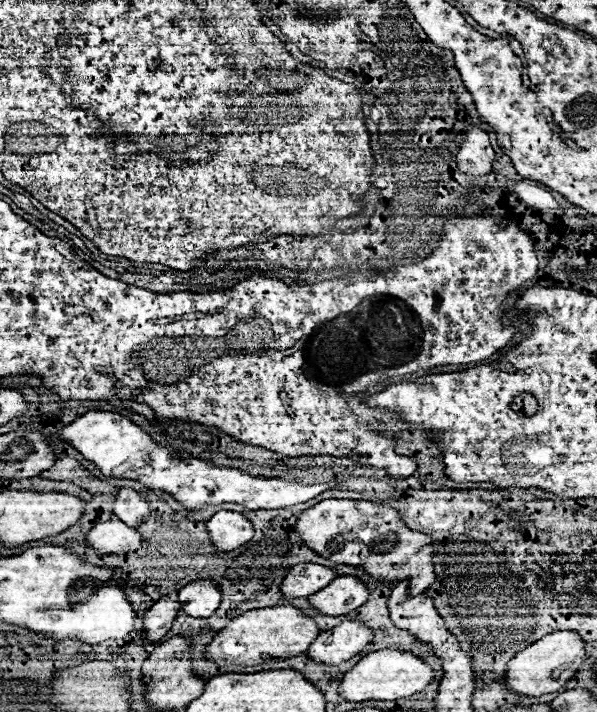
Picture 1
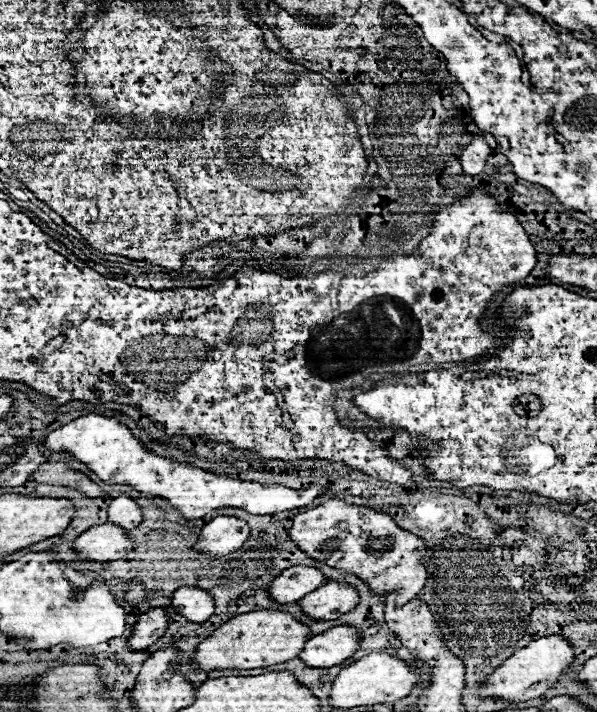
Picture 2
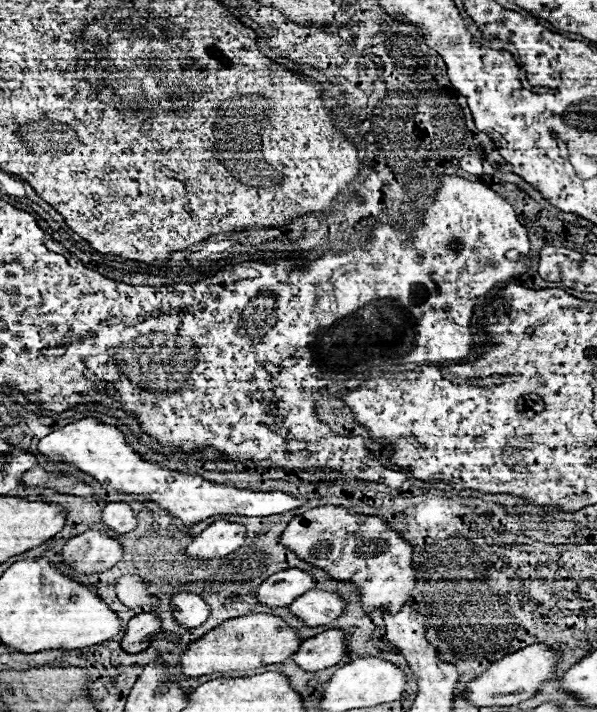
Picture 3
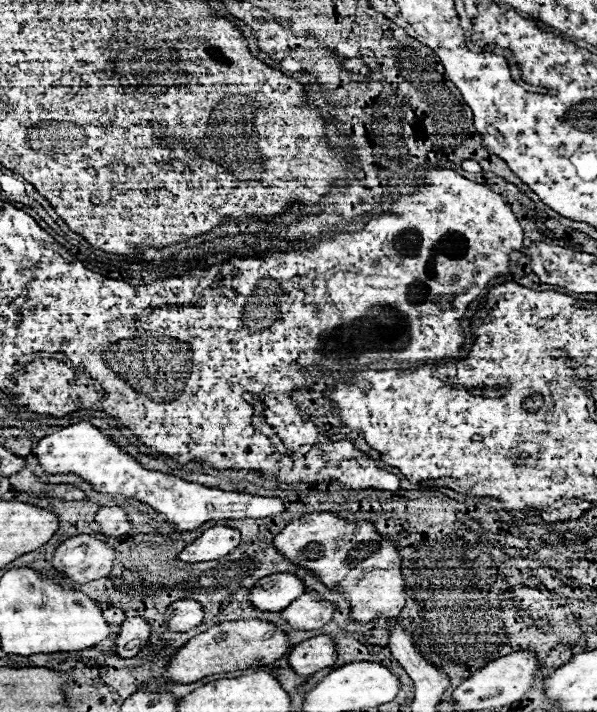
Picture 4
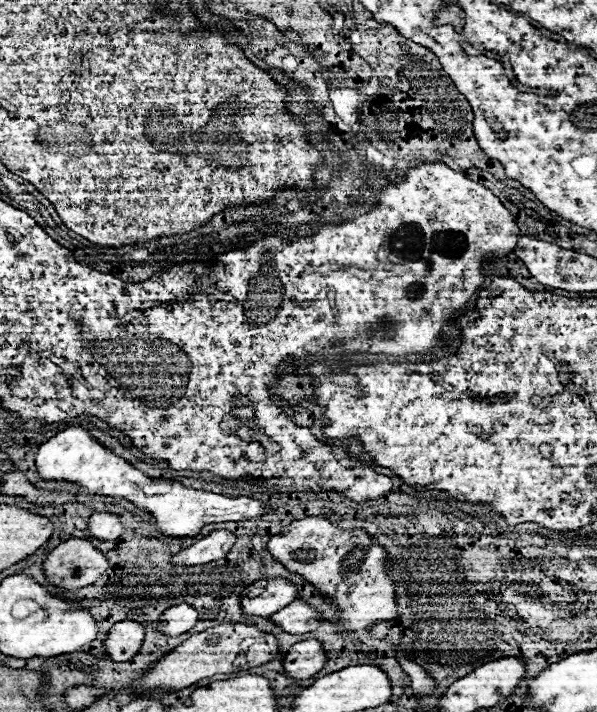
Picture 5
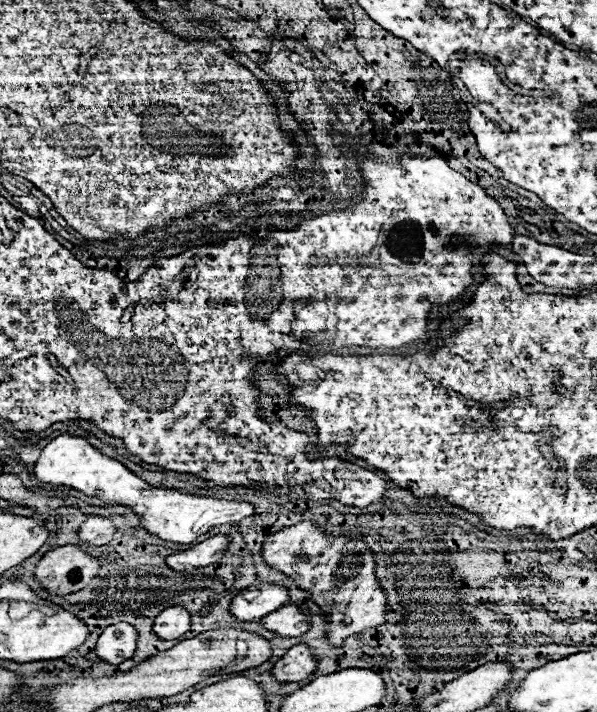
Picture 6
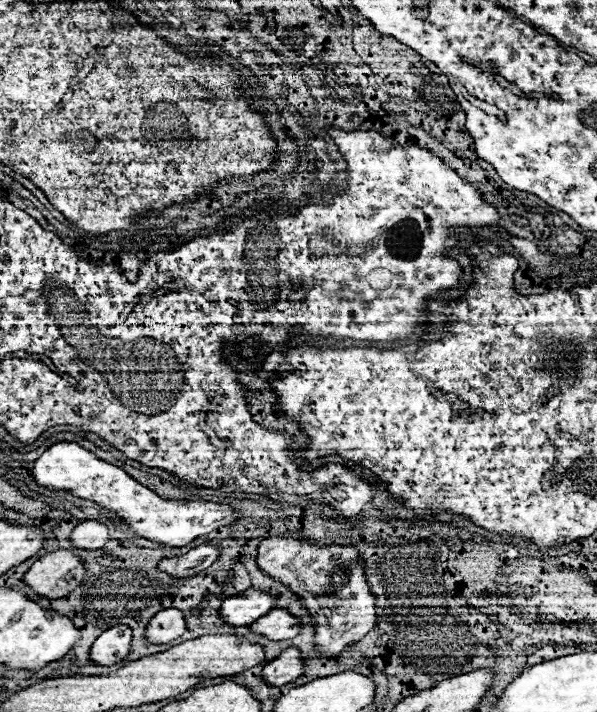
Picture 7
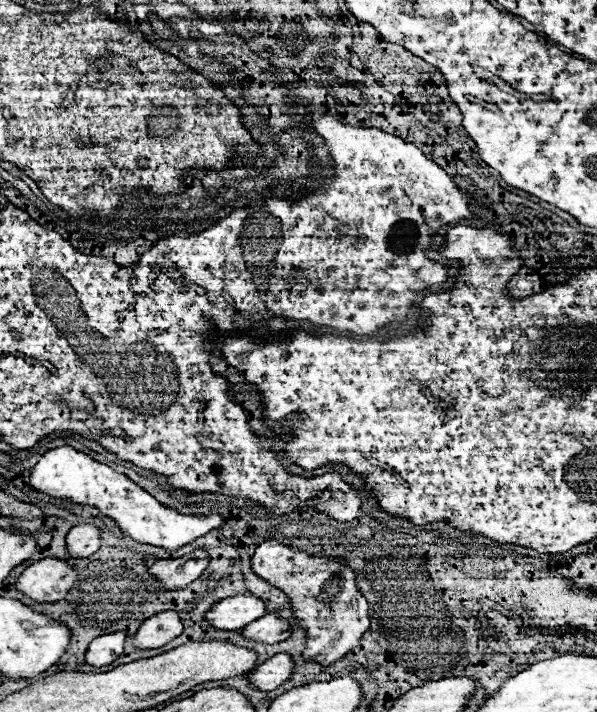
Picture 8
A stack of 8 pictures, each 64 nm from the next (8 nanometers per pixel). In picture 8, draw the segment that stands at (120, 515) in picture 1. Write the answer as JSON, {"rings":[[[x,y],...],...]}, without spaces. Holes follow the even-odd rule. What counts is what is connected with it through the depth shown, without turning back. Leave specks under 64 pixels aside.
{"rings":[[[94,524],[74,526],[66,536],[68,556],[70,558],[88,558],[88,556],[92,556],[102,546],[100,534],[102,534],[102,530]]]}

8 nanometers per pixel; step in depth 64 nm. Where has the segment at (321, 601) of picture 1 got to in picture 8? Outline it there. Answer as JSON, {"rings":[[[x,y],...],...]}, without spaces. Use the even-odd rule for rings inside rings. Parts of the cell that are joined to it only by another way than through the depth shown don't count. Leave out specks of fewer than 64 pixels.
{"rings":[[[268,612],[266,616],[244,626],[242,634],[250,640],[274,644],[274,642],[280,642],[280,640],[288,640],[288,636],[292,636],[292,622],[280,618],[274,612]]]}

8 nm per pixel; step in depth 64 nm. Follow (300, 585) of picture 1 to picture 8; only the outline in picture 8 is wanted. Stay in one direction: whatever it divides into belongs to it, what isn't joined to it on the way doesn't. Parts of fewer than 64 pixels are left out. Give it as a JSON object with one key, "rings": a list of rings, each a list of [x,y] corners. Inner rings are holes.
{"rings":[[[250,592],[224,598],[214,604],[212,610],[206,612],[206,620],[220,630],[240,630],[256,618],[264,616],[266,602]]]}

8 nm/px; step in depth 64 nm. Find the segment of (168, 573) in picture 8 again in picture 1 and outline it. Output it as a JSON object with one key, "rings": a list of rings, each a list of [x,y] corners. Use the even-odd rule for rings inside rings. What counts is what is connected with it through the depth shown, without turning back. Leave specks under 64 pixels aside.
{"rings":[[[220,510],[206,522],[206,526],[218,552],[236,550],[248,544],[254,536],[252,522],[246,520],[246,516],[240,512]]]}

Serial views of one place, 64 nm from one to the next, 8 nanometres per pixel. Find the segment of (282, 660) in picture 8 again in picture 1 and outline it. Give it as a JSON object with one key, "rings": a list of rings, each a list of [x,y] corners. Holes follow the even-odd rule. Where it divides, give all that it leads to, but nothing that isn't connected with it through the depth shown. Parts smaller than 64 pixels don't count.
{"rings":[[[346,620],[332,630],[320,632],[306,654],[312,660],[336,666],[366,650],[372,642],[372,636],[372,628],[368,628],[362,620]]]}

